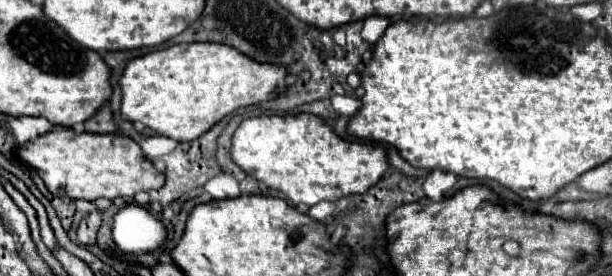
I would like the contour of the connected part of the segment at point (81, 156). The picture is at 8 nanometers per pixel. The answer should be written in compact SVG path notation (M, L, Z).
M61 127L47 135L41 135L37 141L29 141L25 147L19 149L19 157L27 165L37 169L53 195L67 201L97 201L101 197L131 199L139 191L159 189L165 183L165 175L157 171L155 165L143 155L141 147L131 137L119 133L95 135Z

